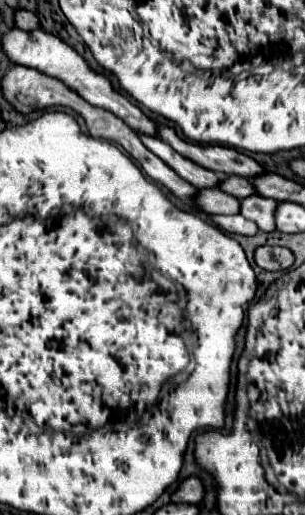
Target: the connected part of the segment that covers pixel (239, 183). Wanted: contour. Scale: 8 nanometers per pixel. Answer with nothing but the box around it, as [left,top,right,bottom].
[217,175,255,199]

